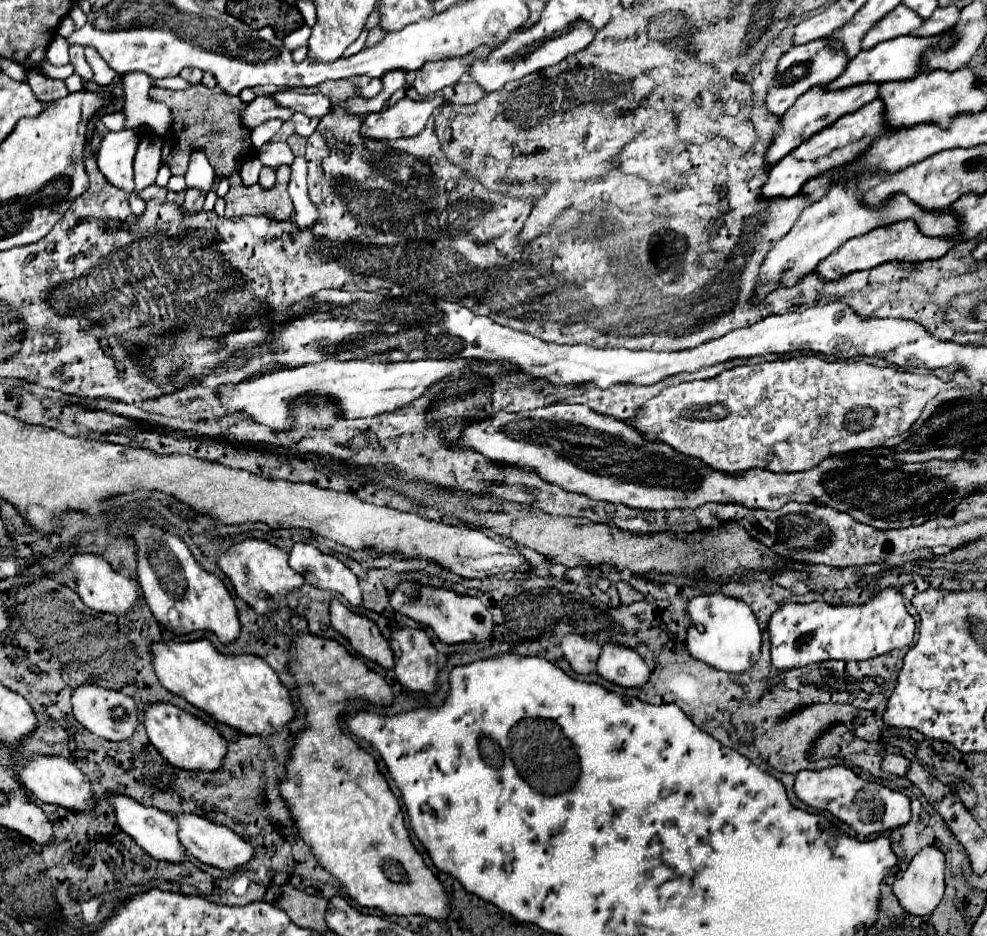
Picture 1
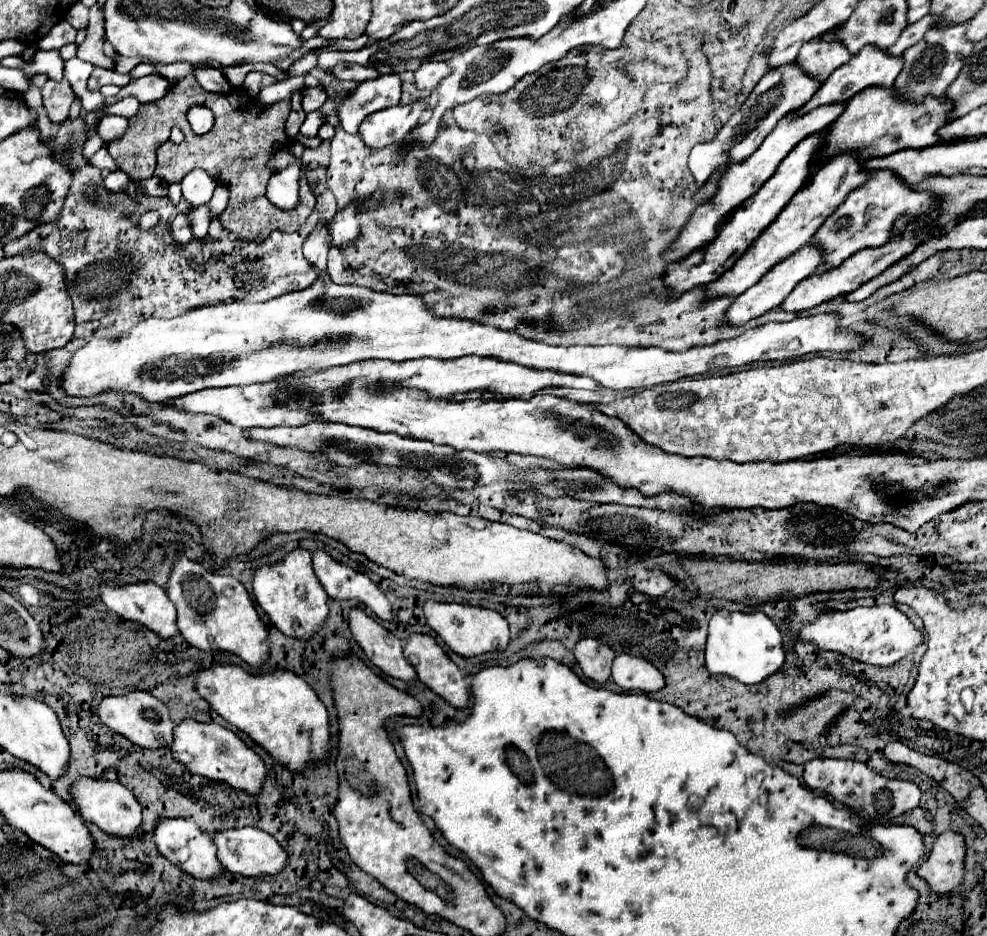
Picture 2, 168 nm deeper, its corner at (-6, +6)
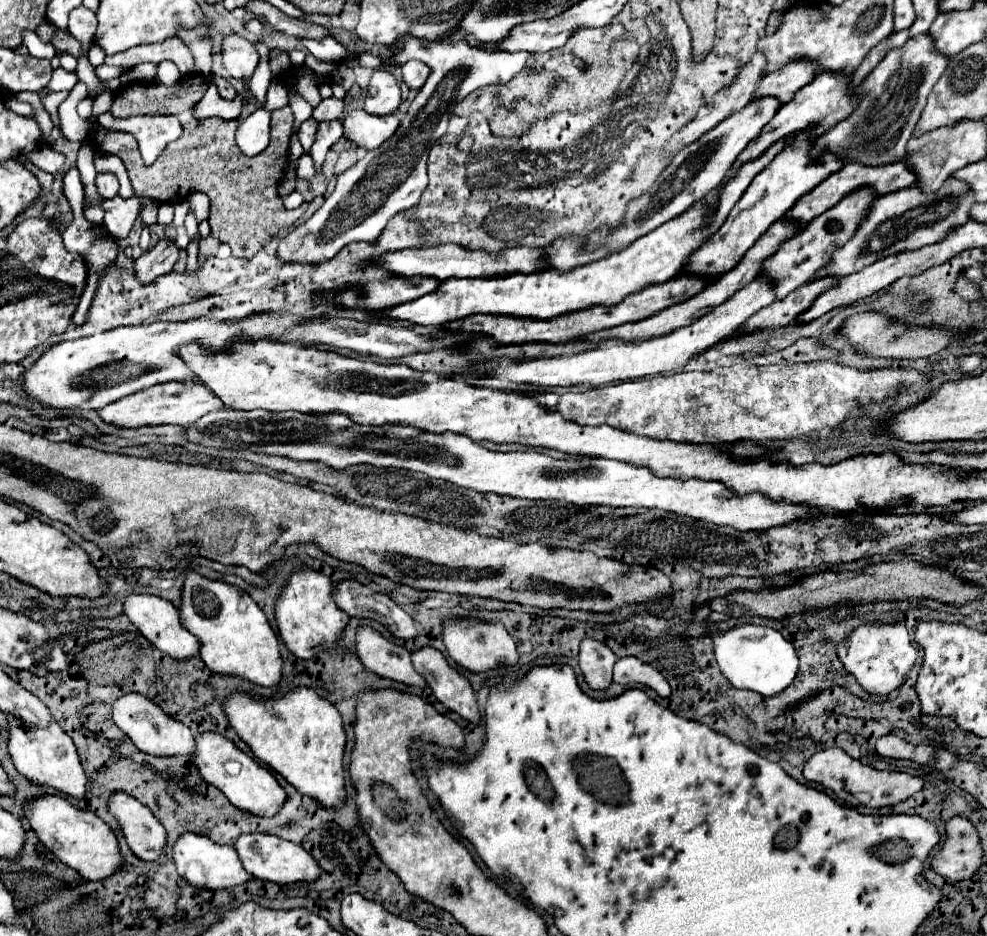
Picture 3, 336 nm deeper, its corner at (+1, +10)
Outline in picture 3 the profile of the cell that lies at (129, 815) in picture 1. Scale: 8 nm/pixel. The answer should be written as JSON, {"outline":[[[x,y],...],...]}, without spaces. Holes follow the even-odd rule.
{"outline":[[[197,833],[179,835],[179,839],[173,843],[171,859],[177,867],[177,873],[197,889],[227,889],[251,879],[249,873],[243,871],[237,851],[233,847],[219,845],[205,835],[197,835]]]}

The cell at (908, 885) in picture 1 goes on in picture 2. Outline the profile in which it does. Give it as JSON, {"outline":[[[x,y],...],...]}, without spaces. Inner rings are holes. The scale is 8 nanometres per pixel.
{"outline":[[[946,831],[936,839],[934,849],[918,867],[918,875],[930,883],[934,893],[948,893],[964,879],[964,857],[964,835],[956,831]]]}

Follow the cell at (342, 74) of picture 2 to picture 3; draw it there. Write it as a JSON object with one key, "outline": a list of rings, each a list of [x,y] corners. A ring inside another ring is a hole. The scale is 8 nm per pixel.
{"outline":[[[325,37],[321,41],[313,41],[313,39],[301,39],[303,47],[319,61],[333,61],[333,63],[341,63],[347,59],[353,59],[355,53],[349,51],[347,47],[343,47],[341,43],[337,43],[333,37]]]}

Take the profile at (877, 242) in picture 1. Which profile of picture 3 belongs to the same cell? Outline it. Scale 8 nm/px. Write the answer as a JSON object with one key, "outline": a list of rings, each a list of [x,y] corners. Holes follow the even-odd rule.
{"outline":[[[823,277],[823,279],[815,279],[815,281],[809,281],[809,283],[801,285],[797,291],[789,293],[785,299],[775,301],[775,303],[763,307],[761,311],[757,311],[753,317],[749,317],[749,323],[741,325],[741,329],[737,333],[755,331],[755,329],[779,329],[779,327],[785,327],[791,319],[795,319],[805,309],[809,309],[811,303],[825,289],[837,285],[839,281],[841,281],[841,277]]]}

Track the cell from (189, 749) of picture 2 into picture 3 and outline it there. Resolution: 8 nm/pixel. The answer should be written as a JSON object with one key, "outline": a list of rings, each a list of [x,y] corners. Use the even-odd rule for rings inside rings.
{"outline":[[[207,731],[195,735],[195,751],[193,751],[193,763],[199,769],[201,777],[221,789],[225,797],[239,807],[241,811],[247,813],[257,813],[257,815],[273,815],[277,809],[285,803],[285,791],[279,787],[275,781],[273,773],[261,765],[257,765],[247,753],[243,753],[231,739],[227,739],[221,733]],[[233,761],[233,763],[231,763]],[[231,765],[235,765],[231,769]]]}

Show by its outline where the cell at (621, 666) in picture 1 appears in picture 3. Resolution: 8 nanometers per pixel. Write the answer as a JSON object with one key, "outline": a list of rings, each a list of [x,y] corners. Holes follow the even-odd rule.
{"outline":[[[621,657],[613,669],[613,683],[621,685],[645,685],[653,689],[659,697],[669,697],[671,687],[665,677],[651,665],[639,661],[637,657]]]}

